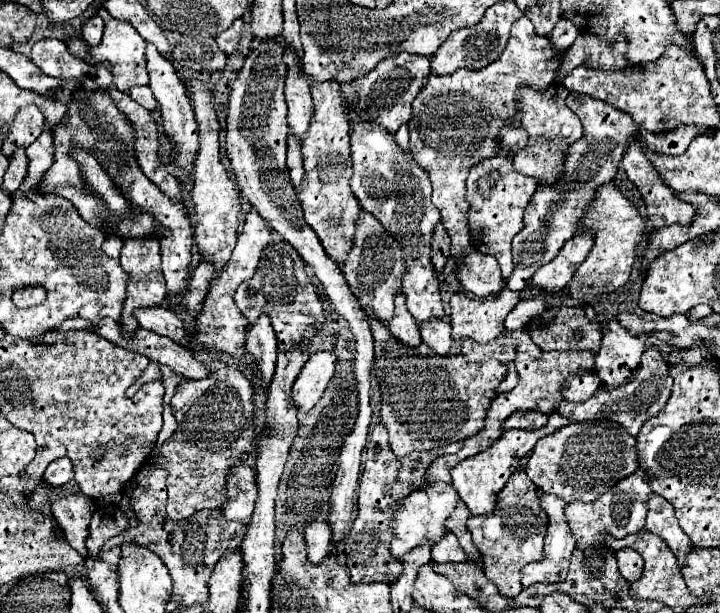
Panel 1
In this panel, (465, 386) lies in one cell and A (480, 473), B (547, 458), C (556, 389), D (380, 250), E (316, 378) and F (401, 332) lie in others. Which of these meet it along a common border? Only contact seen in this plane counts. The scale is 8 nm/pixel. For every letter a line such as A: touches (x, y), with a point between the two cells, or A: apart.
A: apart
B: apart
C: touches (483, 421)
D: touches (377, 317)
E: apart
F: touches (400, 340)

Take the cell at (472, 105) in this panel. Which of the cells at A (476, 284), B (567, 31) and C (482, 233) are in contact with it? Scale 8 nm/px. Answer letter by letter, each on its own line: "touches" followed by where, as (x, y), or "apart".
A: touches (462, 256)
B: touches (553, 46)
C: touches (470, 170)

